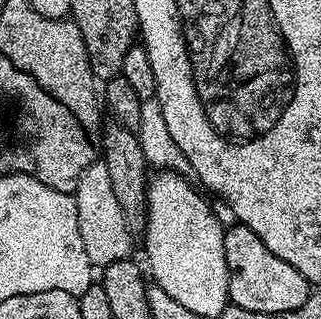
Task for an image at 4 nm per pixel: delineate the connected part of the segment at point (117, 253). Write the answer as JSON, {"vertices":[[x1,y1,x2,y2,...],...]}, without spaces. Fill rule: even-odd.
{"vertices":[[97,159,86,171,82,171,82,179,78,179,78,187,74,194,78,207,78,231,82,235,82,247,86,247,86,255,93,267,103,267,110,263,118,263,129,256,134,234,128,230,126,215,114,196,114,187,110,184,110,171,106,171,103,159]]}

